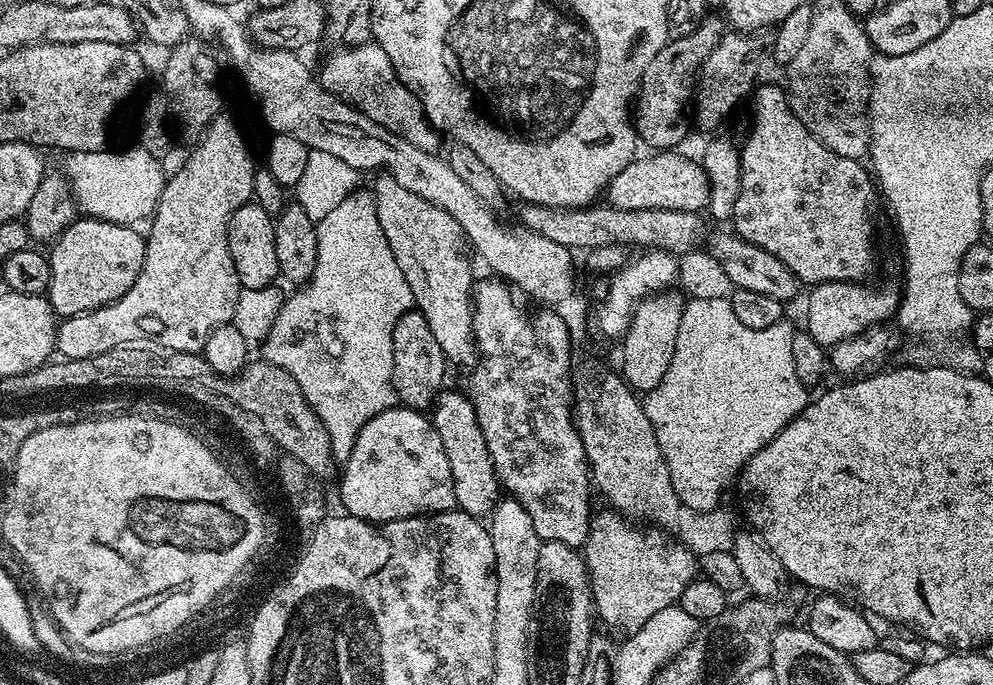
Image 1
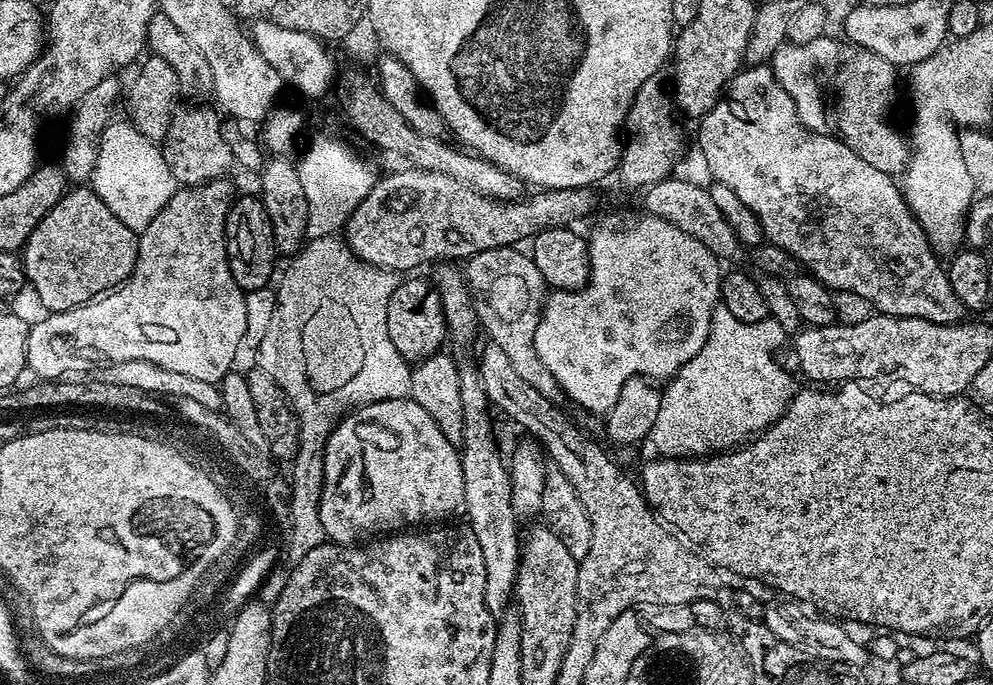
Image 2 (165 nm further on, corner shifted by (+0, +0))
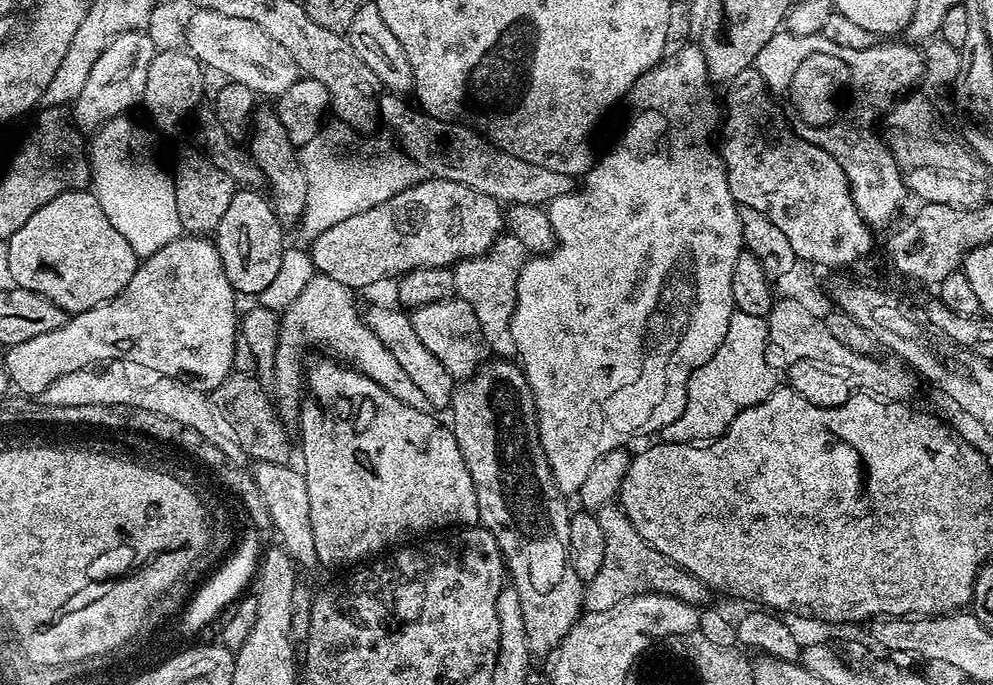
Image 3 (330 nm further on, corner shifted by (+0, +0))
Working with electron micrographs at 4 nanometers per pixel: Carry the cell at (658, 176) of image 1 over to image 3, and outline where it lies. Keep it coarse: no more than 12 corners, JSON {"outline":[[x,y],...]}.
{"outline":[[424,178],[330,226],[317,273],[359,290],[483,256],[499,200]]}

